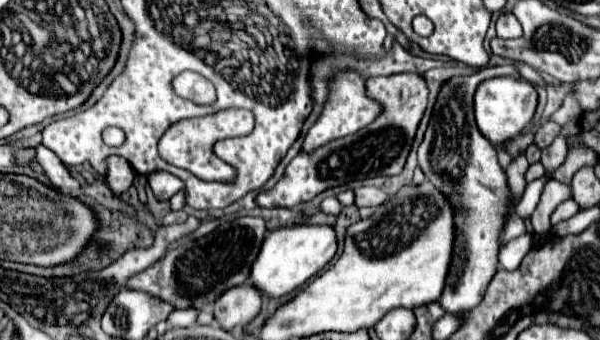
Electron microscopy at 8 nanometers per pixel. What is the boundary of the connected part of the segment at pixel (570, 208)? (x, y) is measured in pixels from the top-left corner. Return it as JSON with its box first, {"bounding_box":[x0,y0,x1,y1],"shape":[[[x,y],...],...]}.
{"bounding_box":[551,200,577,226],"shape":[[[567,200],[567,202],[559,204],[559,206],[557,206],[557,210],[553,212],[553,216],[551,216],[551,224],[555,226],[557,222],[561,222],[561,220],[567,220],[567,218],[571,218],[571,216],[573,216],[575,212],[577,212],[577,204],[575,204],[573,200]]]}

